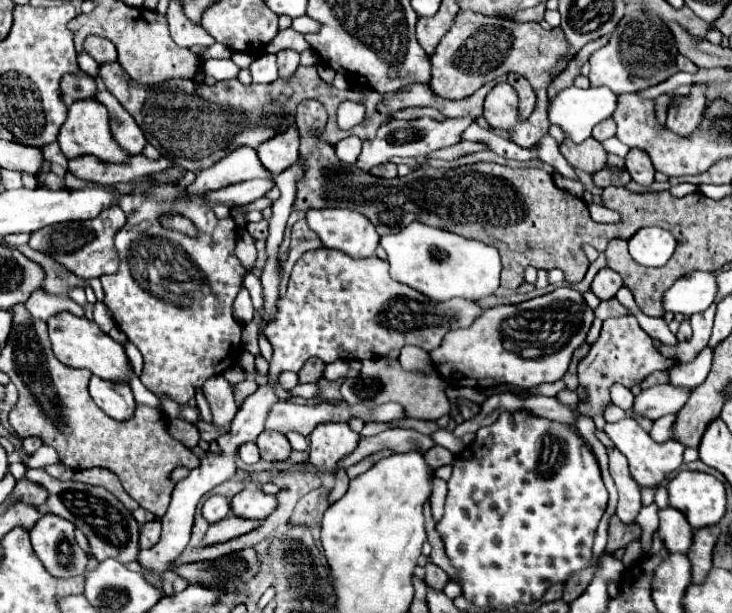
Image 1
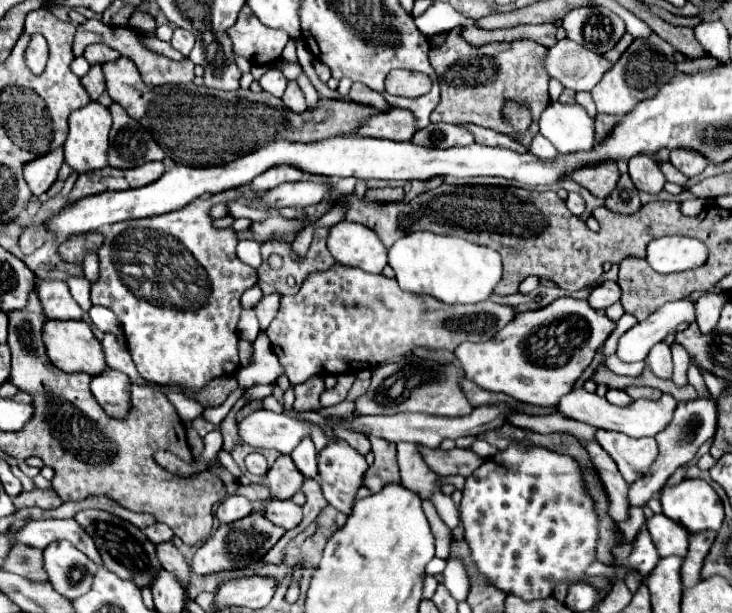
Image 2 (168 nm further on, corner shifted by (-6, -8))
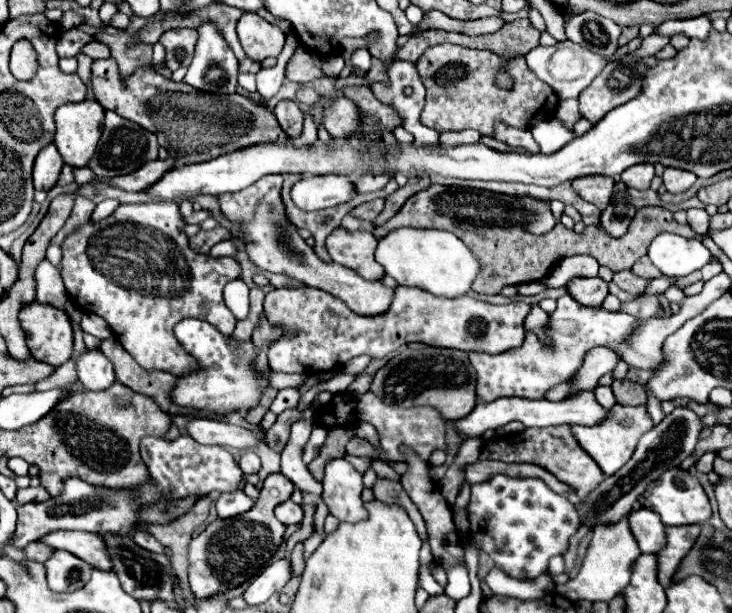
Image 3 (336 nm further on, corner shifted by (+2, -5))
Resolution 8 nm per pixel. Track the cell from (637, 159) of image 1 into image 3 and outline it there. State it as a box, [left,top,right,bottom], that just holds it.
[620,165,654,189]

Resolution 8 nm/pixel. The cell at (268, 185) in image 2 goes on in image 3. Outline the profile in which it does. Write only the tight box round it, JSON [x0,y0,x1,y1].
[220,175,392,315]

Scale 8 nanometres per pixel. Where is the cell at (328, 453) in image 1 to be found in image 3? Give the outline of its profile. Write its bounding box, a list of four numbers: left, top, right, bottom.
[322,459,368,523]

